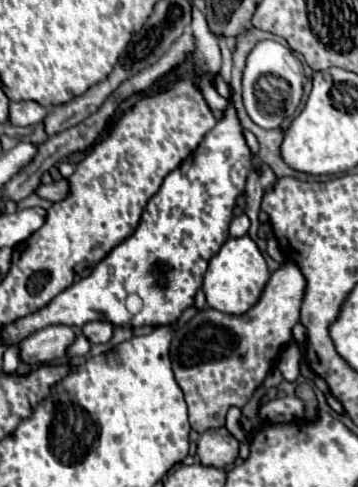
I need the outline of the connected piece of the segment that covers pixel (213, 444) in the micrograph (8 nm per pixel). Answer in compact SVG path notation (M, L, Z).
M227 428L205 430L197 442L197 456L203 466L227 468L239 454L239 442L227 432Z

